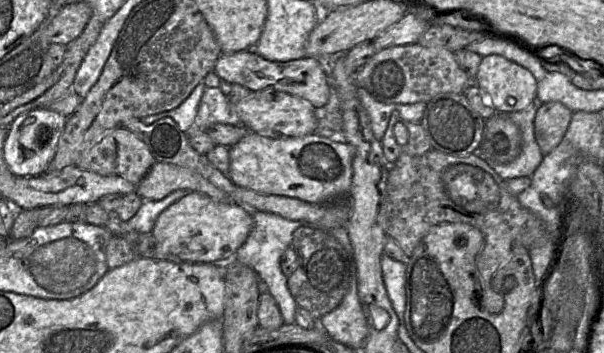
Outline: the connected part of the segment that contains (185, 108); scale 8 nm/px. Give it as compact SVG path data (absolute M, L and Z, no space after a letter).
M200 82L191 94L175 109L160 112L158 114L148 115L140 119L144 124L150 125L163 119L172 119L184 133L191 131L193 126L199 103L206 86L204 82Z

